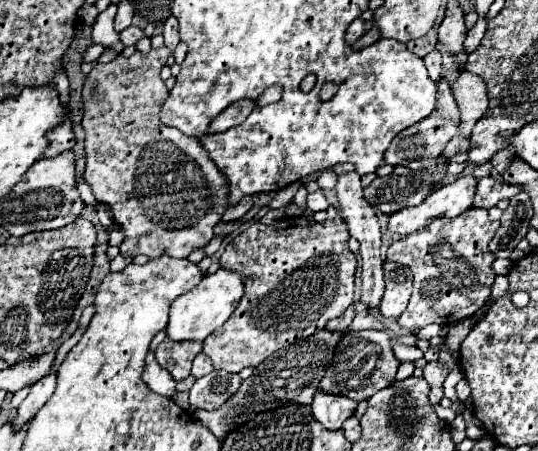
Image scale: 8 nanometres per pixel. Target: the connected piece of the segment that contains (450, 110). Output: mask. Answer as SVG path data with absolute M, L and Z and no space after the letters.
M441 79L439 81L439 89L437 89L437 109L431 113L431 117L427 117L425 121L405 129L403 133L399 133L387 153L385 153L385 163L387 165L405 165L409 169L427 169L431 165L435 165L437 157L443 153L445 145L455 137L457 133L457 127L459 127L461 119L459 119L459 109L457 109L457 103L453 99L453 93L451 93L451 87L447 83L447 79Z

